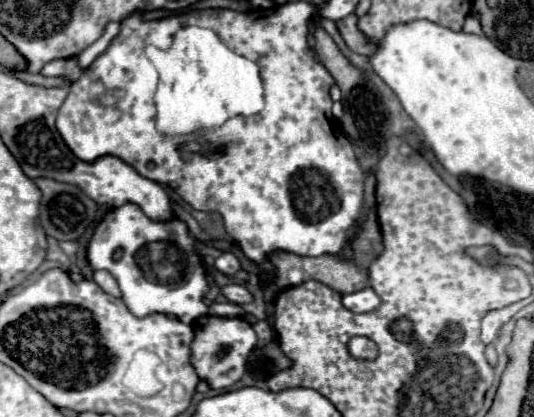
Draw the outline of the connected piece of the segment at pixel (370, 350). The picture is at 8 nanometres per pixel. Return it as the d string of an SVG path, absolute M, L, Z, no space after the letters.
M361 336L351 338L347 343L347 349L355 359L363 359L363 361L373 361L379 355L377 345L371 339Z

